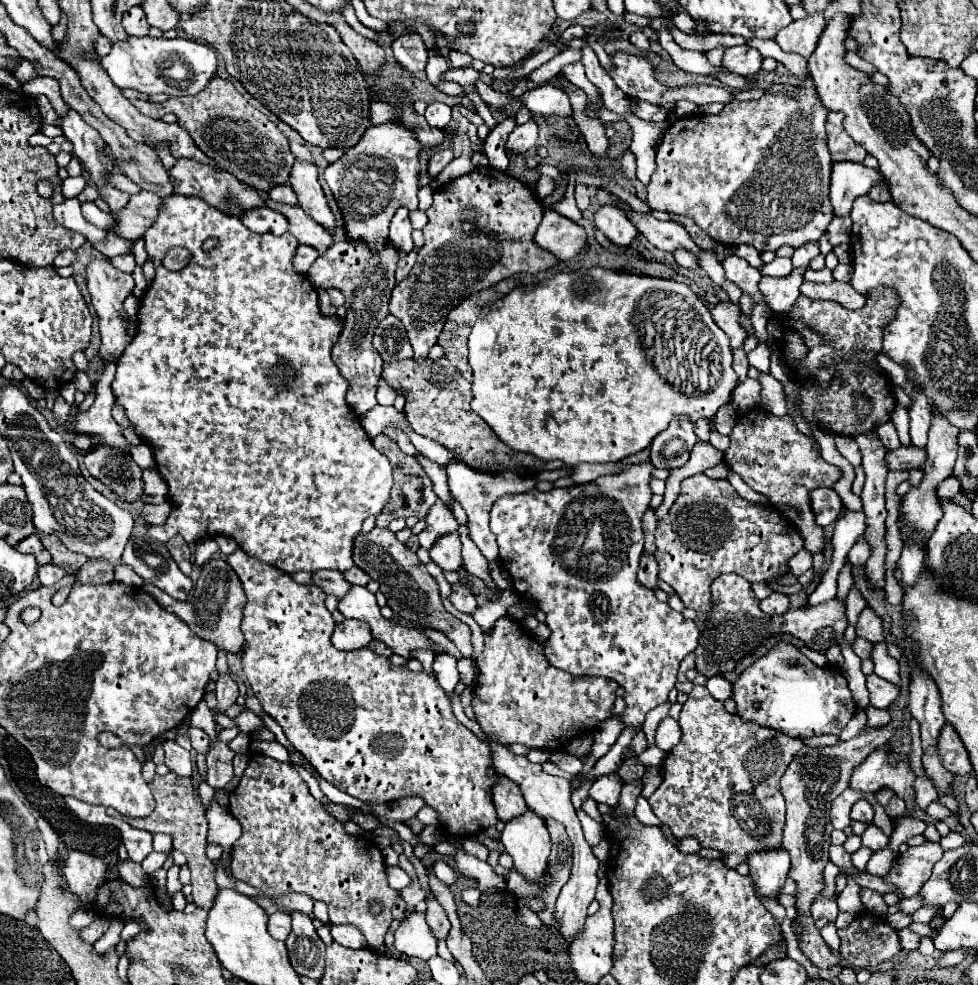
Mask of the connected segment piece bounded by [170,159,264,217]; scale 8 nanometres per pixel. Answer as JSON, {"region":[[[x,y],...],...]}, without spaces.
{"region":[[[176,159],[176,165],[170,169],[170,179],[174,185],[174,193],[196,195],[204,199],[208,205],[232,217],[240,217],[240,211],[248,211],[248,207],[264,207],[264,197],[254,187],[236,179],[232,173],[224,169],[208,167],[206,163],[196,163],[194,159]]]}

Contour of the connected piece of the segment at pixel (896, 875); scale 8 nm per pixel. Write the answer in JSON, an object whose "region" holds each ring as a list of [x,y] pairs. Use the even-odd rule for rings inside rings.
{"region":[[[924,843],[918,847],[908,847],[908,851],[896,857],[884,881],[896,887],[896,895],[900,899],[914,897],[918,895],[924,881],[930,877],[932,867],[940,859],[942,853],[944,851],[938,843]]]}

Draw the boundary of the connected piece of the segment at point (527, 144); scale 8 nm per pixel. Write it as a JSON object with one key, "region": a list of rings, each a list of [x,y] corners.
{"region":[[[528,119],[526,123],[516,125],[516,129],[508,135],[506,149],[514,153],[526,153],[536,145],[536,141],[538,141],[538,123],[534,119]]]}

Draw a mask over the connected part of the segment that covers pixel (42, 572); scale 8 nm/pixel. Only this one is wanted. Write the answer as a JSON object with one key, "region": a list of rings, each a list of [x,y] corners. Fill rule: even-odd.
{"region":[[[42,565],[40,569],[38,569],[38,579],[40,579],[40,583],[42,585],[56,585],[62,577],[66,575],[66,571],[64,569],[60,569],[60,567],[56,567],[56,565]]]}

